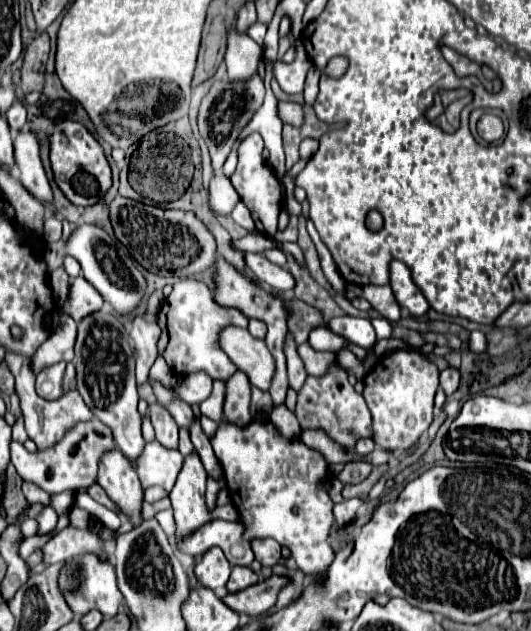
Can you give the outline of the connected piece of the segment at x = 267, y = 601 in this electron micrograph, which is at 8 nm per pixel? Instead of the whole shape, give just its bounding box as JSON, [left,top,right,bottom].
[222,575,288,615]

